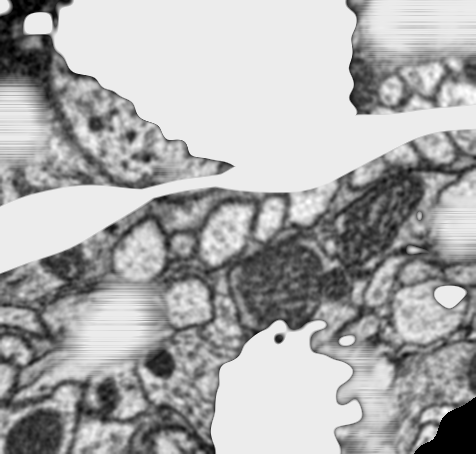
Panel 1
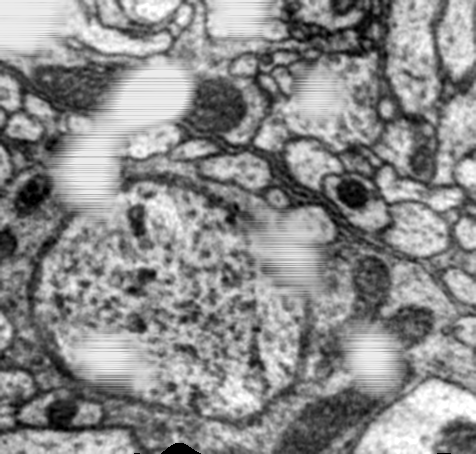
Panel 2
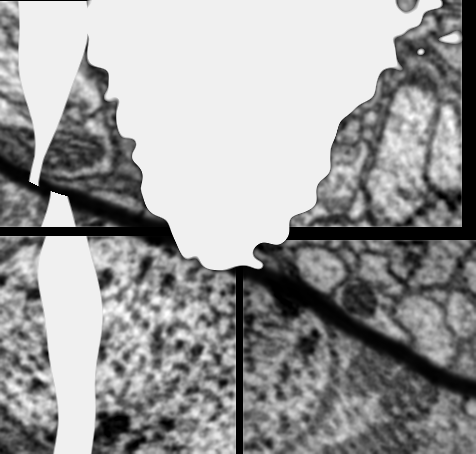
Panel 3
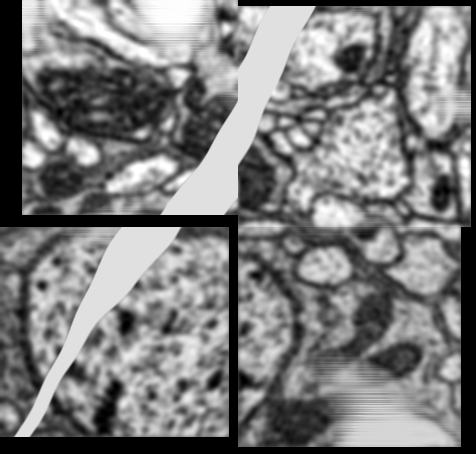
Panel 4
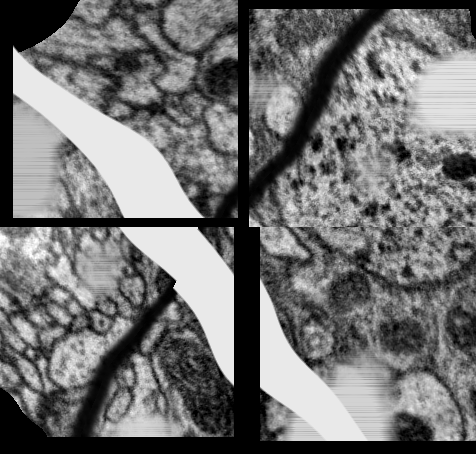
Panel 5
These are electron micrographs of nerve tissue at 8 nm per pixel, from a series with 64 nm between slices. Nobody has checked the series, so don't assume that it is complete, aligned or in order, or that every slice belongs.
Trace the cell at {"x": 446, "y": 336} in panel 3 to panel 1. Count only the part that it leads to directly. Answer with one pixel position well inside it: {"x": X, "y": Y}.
{"x": 71, "y": 319}

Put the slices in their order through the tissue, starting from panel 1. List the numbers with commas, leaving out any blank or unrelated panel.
1, 4, 2, 5, 3

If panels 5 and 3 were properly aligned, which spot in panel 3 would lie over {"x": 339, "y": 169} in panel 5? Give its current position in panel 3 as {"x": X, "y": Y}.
{"x": 199, "y": 295}

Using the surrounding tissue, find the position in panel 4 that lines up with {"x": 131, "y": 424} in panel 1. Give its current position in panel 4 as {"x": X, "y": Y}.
{"x": 448, "y": 144}

